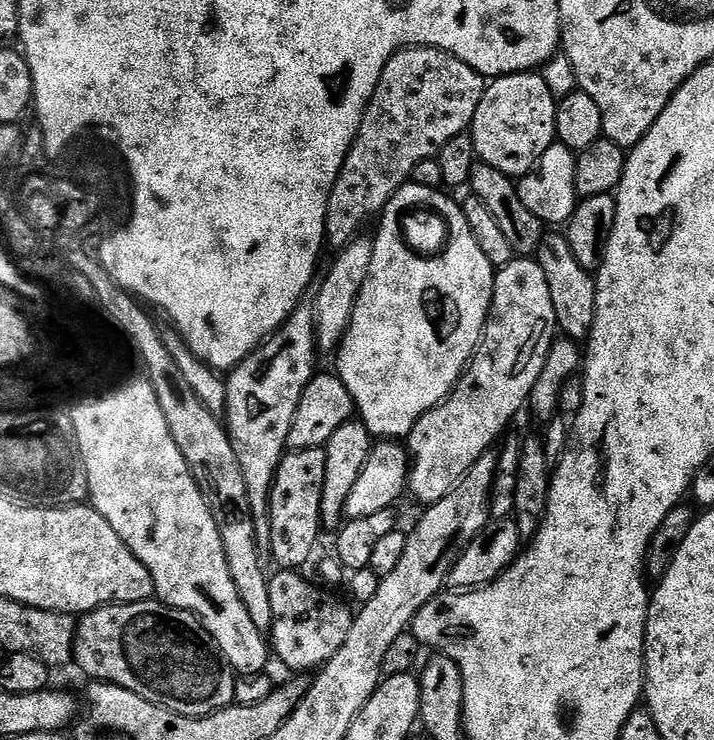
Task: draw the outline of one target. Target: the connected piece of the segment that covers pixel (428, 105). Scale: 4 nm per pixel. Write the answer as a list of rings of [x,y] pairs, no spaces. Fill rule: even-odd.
[[[405,48],[403,52],[392,55],[382,70],[382,78],[378,78],[378,86],[366,106],[352,149],[328,199],[324,234],[329,249],[342,249],[361,235],[363,228],[360,227],[371,216],[379,217],[393,194],[411,181],[412,171],[418,162],[439,157],[442,146],[446,146],[450,138],[465,135],[471,129],[485,87],[485,77],[449,52],[437,48]]]

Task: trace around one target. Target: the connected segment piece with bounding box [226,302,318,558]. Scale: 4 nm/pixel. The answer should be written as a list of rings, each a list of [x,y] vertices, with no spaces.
[[[301,302],[290,314],[290,318],[281,328],[269,336],[259,348],[254,349],[237,368],[227,373],[228,410],[226,427],[228,437],[234,446],[234,454],[238,458],[238,466],[242,470],[242,482],[246,482],[246,498],[250,498],[250,514],[254,518],[254,538],[258,542],[258,554],[262,558],[271,557],[270,550],[270,490],[274,482],[274,474],[280,465],[280,459],[286,455],[290,426],[294,426],[294,414],[298,410],[298,402],[302,398],[302,390],[306,390],[312,381],[318,357],[316,347],[316,327],[311,303]]]

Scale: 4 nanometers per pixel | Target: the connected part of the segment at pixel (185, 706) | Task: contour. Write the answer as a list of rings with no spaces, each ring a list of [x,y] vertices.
[[[155,598],[133,604],[105,604],[103,608],[83,613],[76,625],[74,664],[89,676],[89,681],[117,684],[183,716],[209,716],[219,708],[229,708],[236,699],[237,681],[204,631],[200,617],[161,604]]]

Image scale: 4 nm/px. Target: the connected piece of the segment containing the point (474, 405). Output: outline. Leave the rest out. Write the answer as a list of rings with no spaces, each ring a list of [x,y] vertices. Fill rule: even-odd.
[[[514,258],[506,266],[496,269],[492,305],[475,356],[469,360],[464,375],[456,383],[456,389],[434,410],[422,414],[406,438],[406,451],[410,457],[406,488],[410,496],[412,492],[413,498],[421,500],[424,506],[446,498],[446,494],[450,494],[453,486],[464,477],[466,470],[470,470],[482,454],[493,451],[492,443],[505,435],[503,432],[511,426],[512,419],[523,408],[525,411],[531,401],[534,382],[538,382],[538,374],[542,374],[542,366],[546,366],[546,354],[557,336],[550,282],[546,282],[546,270],[542,270],[539,262],[534,258]]]

